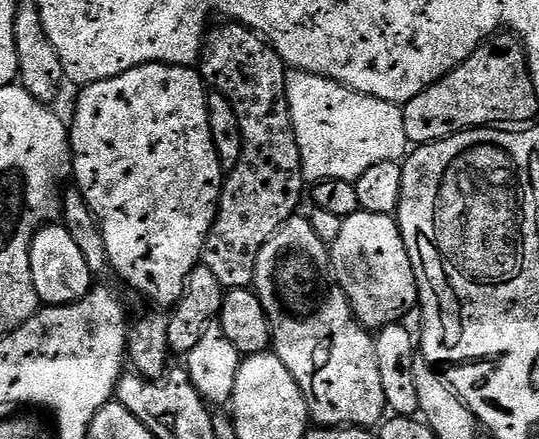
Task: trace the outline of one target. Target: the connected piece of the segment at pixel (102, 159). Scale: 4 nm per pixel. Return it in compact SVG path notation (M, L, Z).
M145 64L136 66L124 74L116 74L116 78L101 80L95 84L85 85L81 89L78 101L74 104L74 121L68 124L70 134L70 154L72 157L72 180L79 192L88 202L92 214L98 220L100 230L104 234L104 246L109 267L130 288L135 288L142 296L147 296L154 306L173 306L178 303L186 289L186 280L194 268L199 267L204 242L214 225L218 213L218 199L222 193L224 171L220 158L217 157L216 146L213 145L212 130L209 129L207 85L202 79L201 71L193 67L181 68L178 64Z

